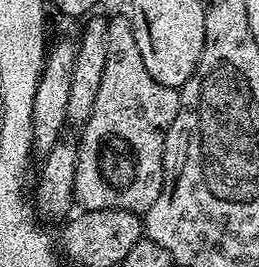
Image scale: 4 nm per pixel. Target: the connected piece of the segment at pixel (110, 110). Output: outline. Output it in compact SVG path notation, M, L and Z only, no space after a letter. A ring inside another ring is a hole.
M109 19L102 86L98 86L94 110L78 139L75 203L89 212L111 208L137 214L148 212L162 190L164 143L179 109L179 91L150 78L142 54L138 54L131 23L127 19Z

